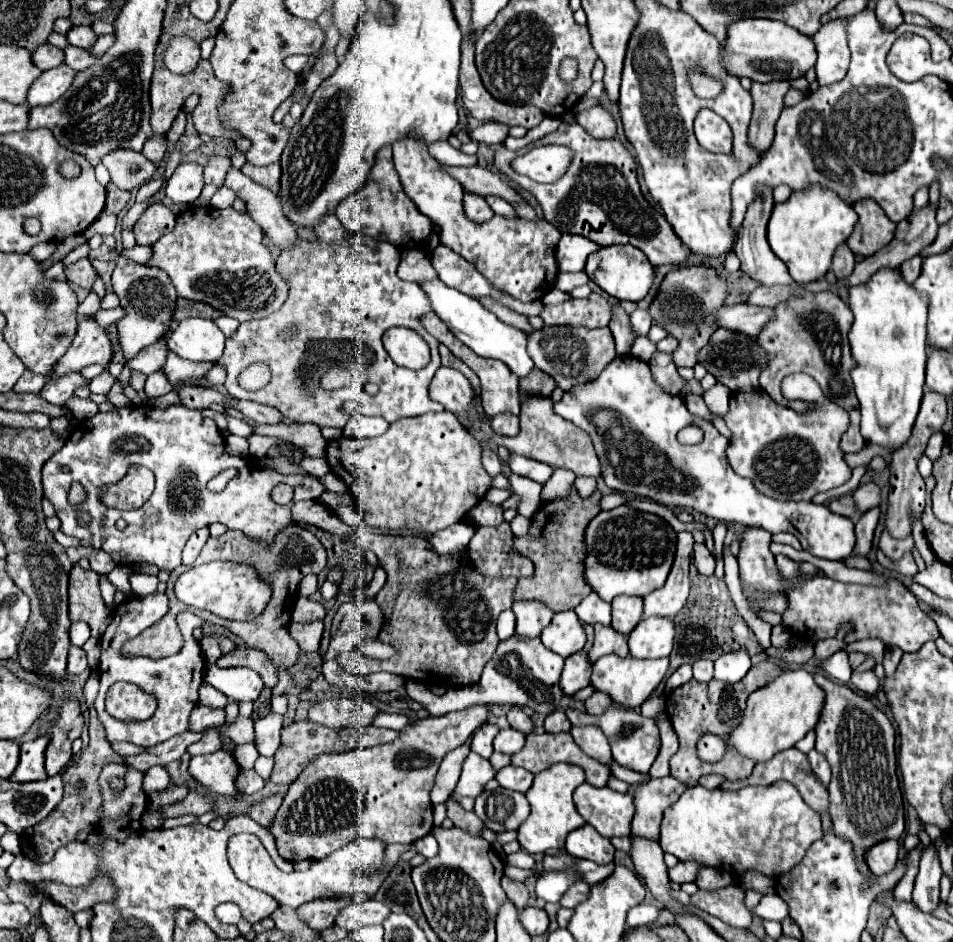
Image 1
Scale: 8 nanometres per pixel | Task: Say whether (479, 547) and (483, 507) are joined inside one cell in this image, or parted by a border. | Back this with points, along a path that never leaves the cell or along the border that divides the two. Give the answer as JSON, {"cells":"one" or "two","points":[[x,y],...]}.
{"cells":"two","points":[[477,528],[485,526],[497,527],[498,525],[500,525],[500,523],[503,523],[505,520]]}

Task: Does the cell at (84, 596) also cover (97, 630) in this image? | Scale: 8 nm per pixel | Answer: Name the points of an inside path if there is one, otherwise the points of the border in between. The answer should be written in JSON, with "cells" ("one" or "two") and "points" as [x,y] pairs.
{"cells":"one","points":[[98,612]]}

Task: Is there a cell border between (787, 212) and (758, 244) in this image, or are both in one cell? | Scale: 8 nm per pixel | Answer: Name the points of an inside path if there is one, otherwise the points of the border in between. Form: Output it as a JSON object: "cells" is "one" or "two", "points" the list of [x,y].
{"cells":"two","points":[[775,204],[767,226],[768,243],[772,251],[784,261],[790,277],[798,284],[798,287]]}

